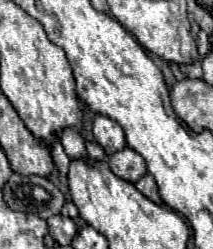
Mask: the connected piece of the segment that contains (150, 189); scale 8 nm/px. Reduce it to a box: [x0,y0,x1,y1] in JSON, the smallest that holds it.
[136,175,164,205]

